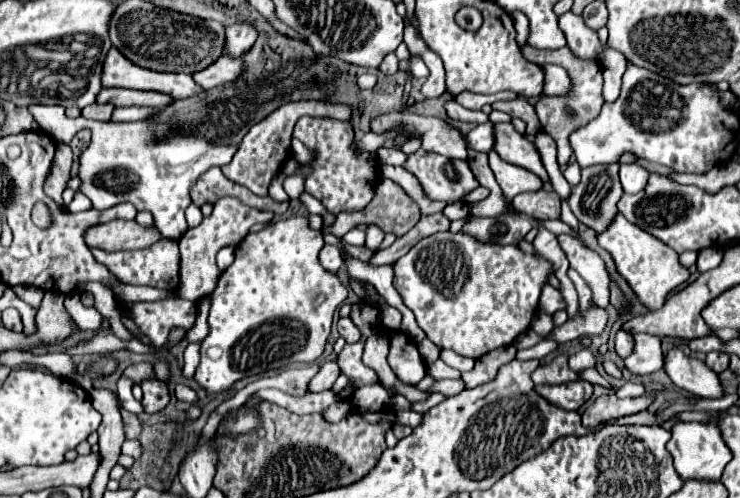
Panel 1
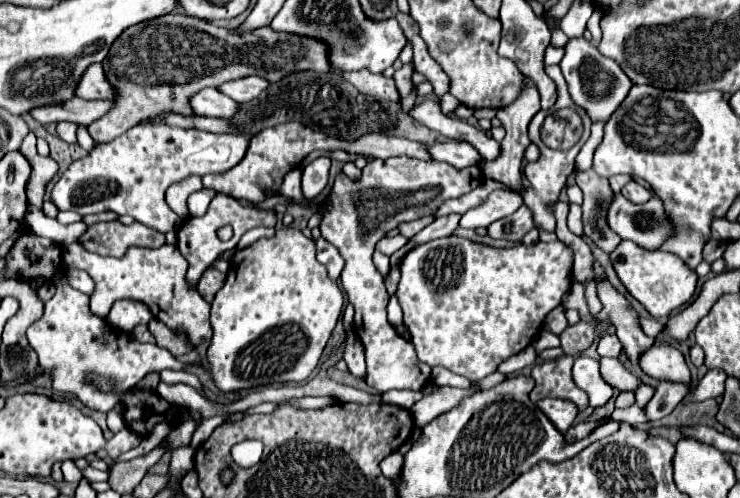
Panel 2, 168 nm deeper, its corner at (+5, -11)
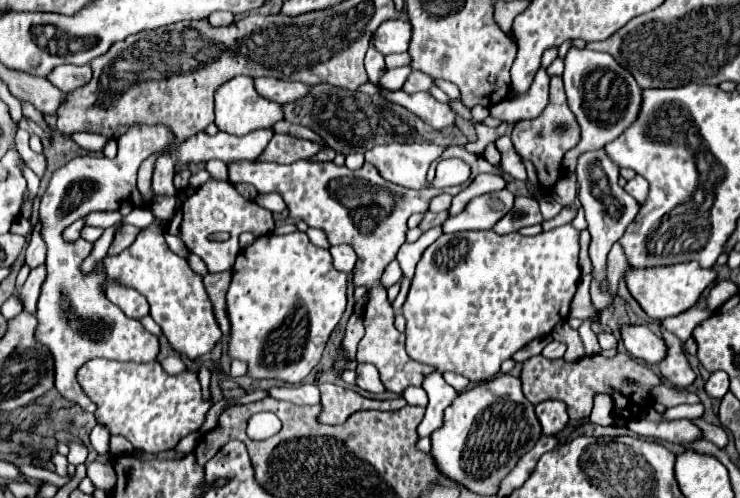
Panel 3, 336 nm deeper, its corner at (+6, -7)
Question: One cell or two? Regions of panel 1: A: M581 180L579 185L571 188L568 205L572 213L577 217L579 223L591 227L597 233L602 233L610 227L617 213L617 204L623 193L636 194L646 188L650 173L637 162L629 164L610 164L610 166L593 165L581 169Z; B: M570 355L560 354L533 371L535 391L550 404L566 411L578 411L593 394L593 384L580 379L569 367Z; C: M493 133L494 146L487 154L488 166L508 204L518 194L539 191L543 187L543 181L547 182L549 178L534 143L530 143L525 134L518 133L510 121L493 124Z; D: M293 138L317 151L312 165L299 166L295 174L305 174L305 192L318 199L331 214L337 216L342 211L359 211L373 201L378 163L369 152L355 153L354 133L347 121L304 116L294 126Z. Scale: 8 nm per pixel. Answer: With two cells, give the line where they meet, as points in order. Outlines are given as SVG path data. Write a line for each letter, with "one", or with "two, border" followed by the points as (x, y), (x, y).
A: two, border (619, 165), (618, 178), (623, 192)
B: two, border (580, 379), (557, 384), (543, 383), (535, 386)
C: two, border (492, 150), (504, 160), (530, 170), (542, 181)
D: one

